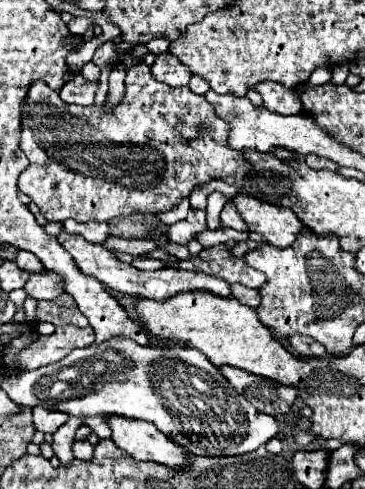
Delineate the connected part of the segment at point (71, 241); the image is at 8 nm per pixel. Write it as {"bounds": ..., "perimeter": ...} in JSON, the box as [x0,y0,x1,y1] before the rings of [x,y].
{"bounds":[57,231,233,301],"perimeter":[[[65,231],[57,237],[57,241],[61,243],[61,247],[73,257],[75,265],[81,269],[81,273],[99,279],[105,287],[119,291],[119,293],[127,293],[131,297],[141,297],[141,299],[153,299],[153,301],[167,301],[173,295],[185,293],[185,291],[207,291],[219,297],[233,297],[231,295],[231,285],[219,277],[213,275],[203,275],[197,271],[179,271],[179,269],[157,269],[157,271],[139,271],[129,263],[121,263],[115,259],[115,255],[111,251],[107,251],[101,245],[95,243],[87,243],[79,237],[67,235]]]}

